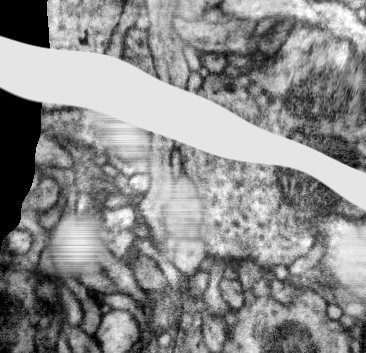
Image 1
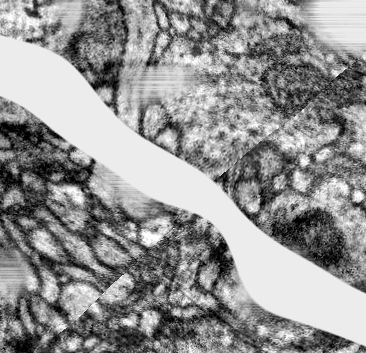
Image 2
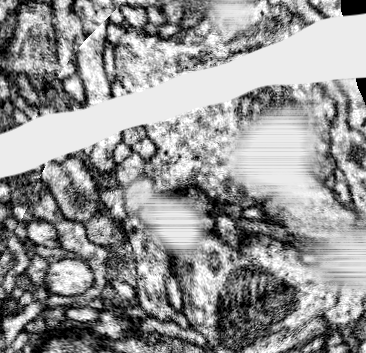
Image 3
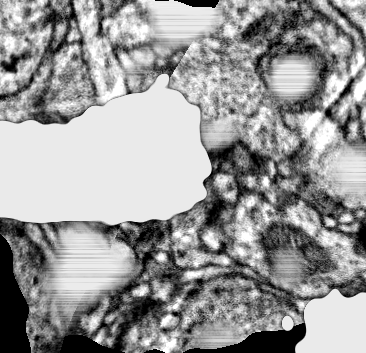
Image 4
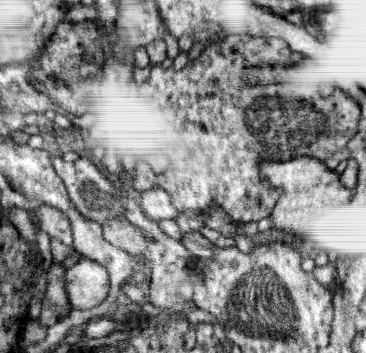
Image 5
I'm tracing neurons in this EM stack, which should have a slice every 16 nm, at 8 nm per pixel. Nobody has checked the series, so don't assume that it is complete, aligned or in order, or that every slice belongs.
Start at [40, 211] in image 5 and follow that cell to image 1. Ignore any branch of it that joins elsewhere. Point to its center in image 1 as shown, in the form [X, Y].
[92, 275]

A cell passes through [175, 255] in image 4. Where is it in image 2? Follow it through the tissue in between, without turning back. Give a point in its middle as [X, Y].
[182, 293]

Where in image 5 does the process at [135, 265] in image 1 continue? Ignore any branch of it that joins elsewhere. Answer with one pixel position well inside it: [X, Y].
[128, 237]

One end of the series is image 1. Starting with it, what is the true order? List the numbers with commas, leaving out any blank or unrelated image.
1, 2, 4, 3, 5

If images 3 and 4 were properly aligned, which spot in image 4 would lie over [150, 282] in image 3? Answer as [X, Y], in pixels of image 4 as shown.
[183, 242]

